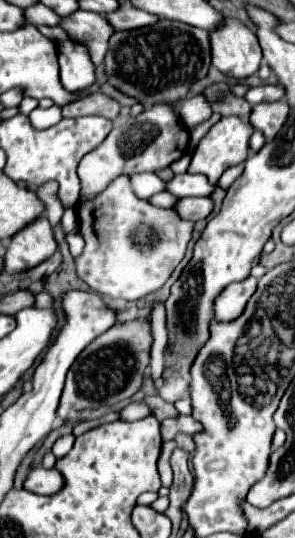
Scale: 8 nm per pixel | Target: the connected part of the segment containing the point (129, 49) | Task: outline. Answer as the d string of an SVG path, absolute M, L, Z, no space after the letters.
M169 19L131 31L115 31L109 39L109 51L103 65L107 83L117 91L137 99L143 107L165 103L177 111L191 85L203 79L209 71L209 33Z

